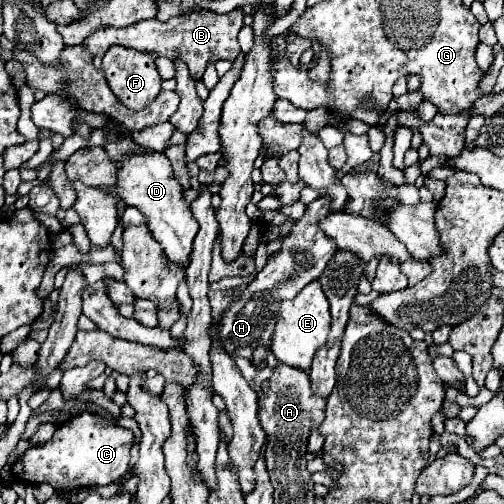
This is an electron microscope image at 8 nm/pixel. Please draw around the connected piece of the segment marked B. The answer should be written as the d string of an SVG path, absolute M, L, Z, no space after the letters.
M236 8L228 14L216 14L212 10L200 10L200 12L192 12L188 16L170 18L166 22L144 20L144 22L132 24L128 28L100 28L100 32L92 34L86 40L84 48L92 56L104 56L110 46L118 44L118 46L132 48L138 52L156 52L158 56L166 56L172 62L176 58L180 58L182 62L186 62L190 76L198 82L198 80L202 80L202 74L204 74L208 62L234 60L240 54L240 44L238 44L236 36L242 30L242 26L244 26L242 8Z

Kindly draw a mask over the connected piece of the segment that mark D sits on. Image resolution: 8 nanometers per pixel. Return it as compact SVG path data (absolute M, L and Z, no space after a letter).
M104 128L104 132L120 136L118 142L110 142L110 144L104 146L106 152L108 152L108 156L112 156L114 160L120 162L118 184L116 184L118 196L128 206L136 206L146 216L148 228L154 234L154 238L162 244L166 256L174 264L180 264L182 268L186 268L188 262L190 262L192 242L194 242L194 238L198 234L198 222L194 220L194 216L190 212L190 202L184 200L184 188L182 188L182 184L172 176L170 160L162 152L126 154L126 152L138 148L138 144L134 144L132 140L128 140L122 134L120 128Z

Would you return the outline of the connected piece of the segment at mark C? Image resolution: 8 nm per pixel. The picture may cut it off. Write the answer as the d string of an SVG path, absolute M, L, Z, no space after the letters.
M84 410L70 418L68 422L60 424L46 444L30 446L24 452L24 456L16 460L12 472L16 474L18 480L24 480L28 484L46 482L58 492L106 486L116 482L128 470L132 442L134 442L132 430L116 426L106 418Z

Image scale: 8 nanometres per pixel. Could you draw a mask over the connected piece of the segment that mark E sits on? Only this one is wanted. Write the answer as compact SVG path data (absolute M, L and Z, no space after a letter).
M318 282L306 284L292 300L280 302L280 308L276 312L276 326L270 342L272 354L278 358L278 362L308 370L316 348L324 346L324 340L328 336L328 322L330 322L330 312L328 312L328 300L324 296L324 290L320 288Z

